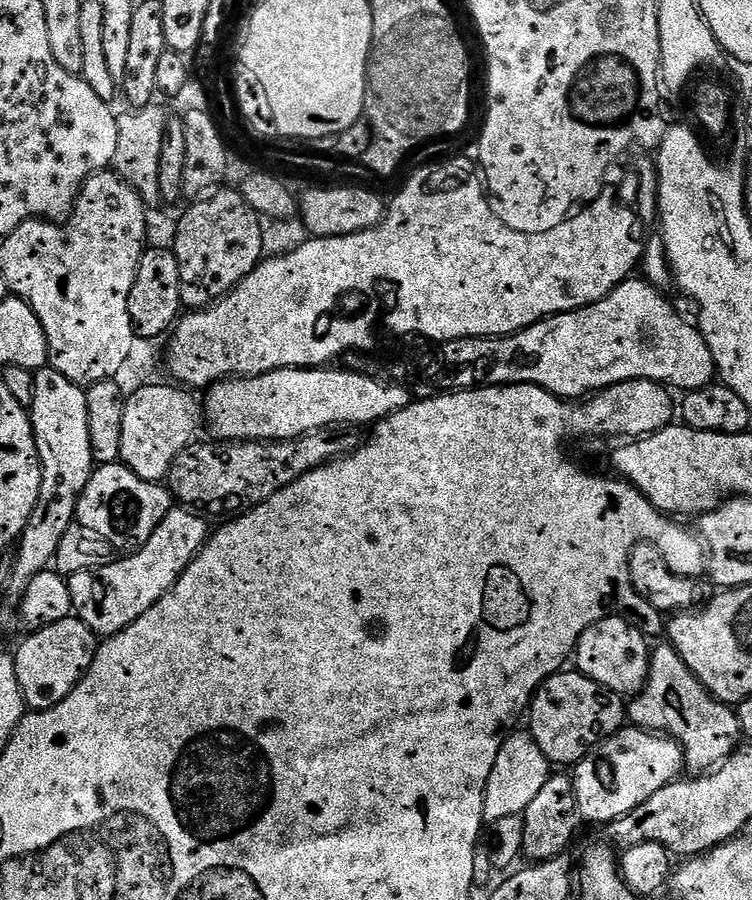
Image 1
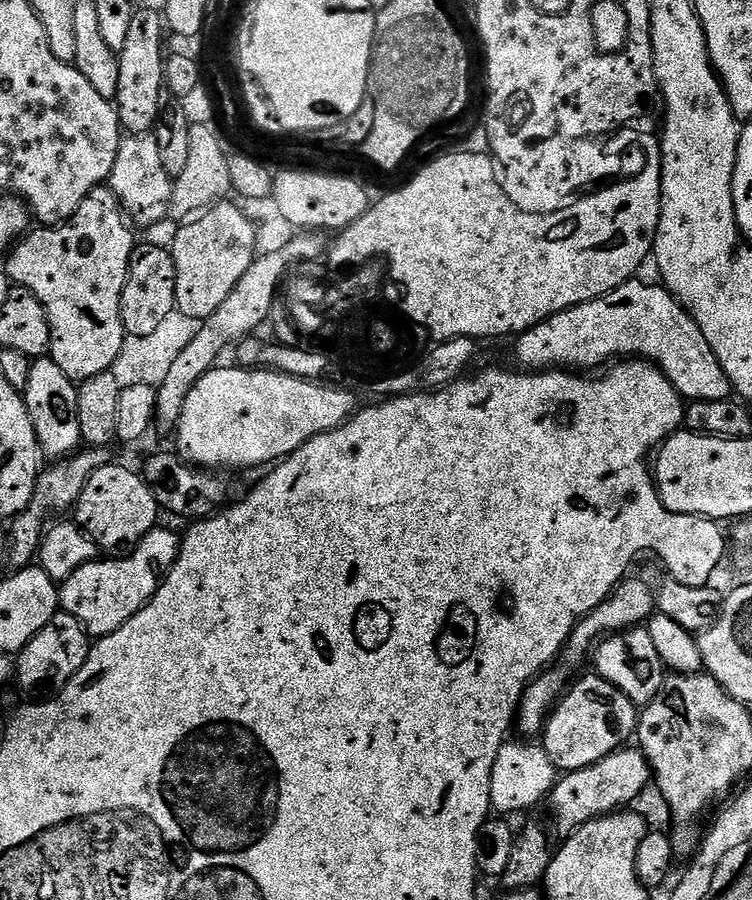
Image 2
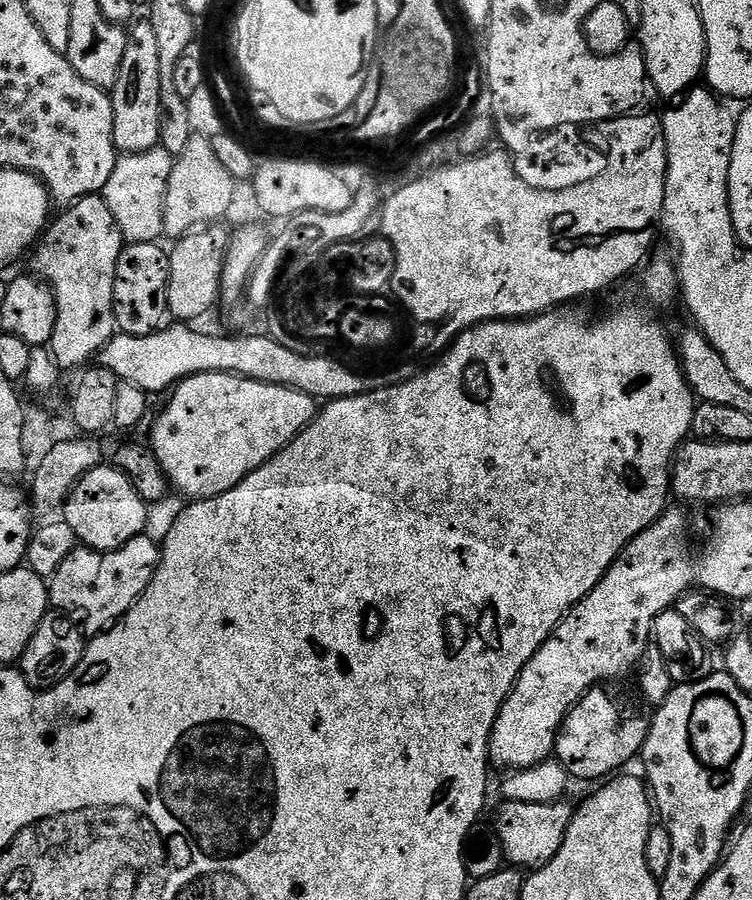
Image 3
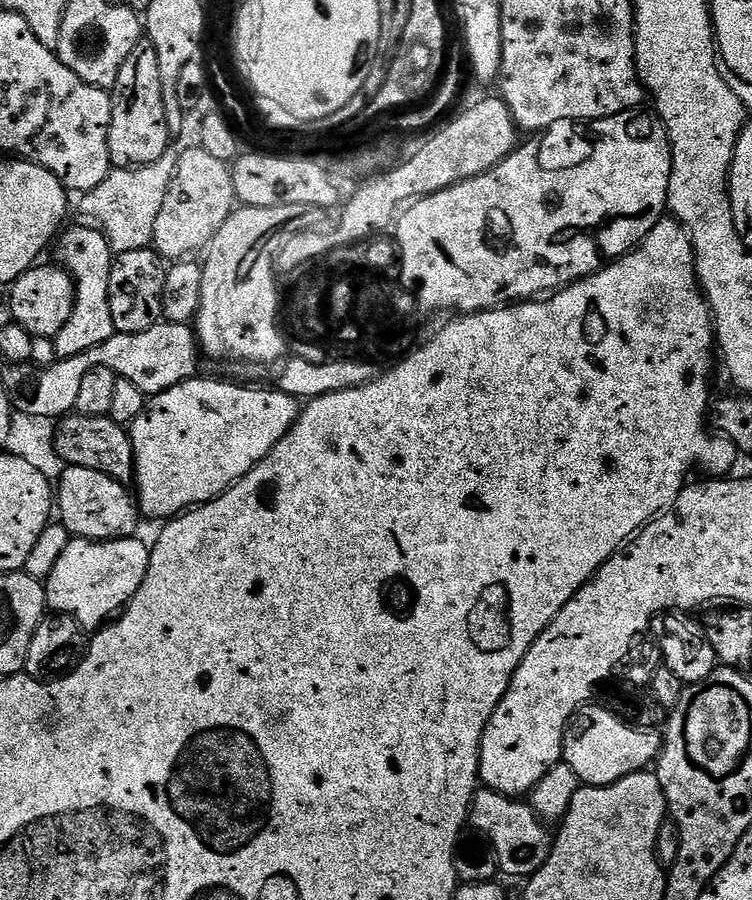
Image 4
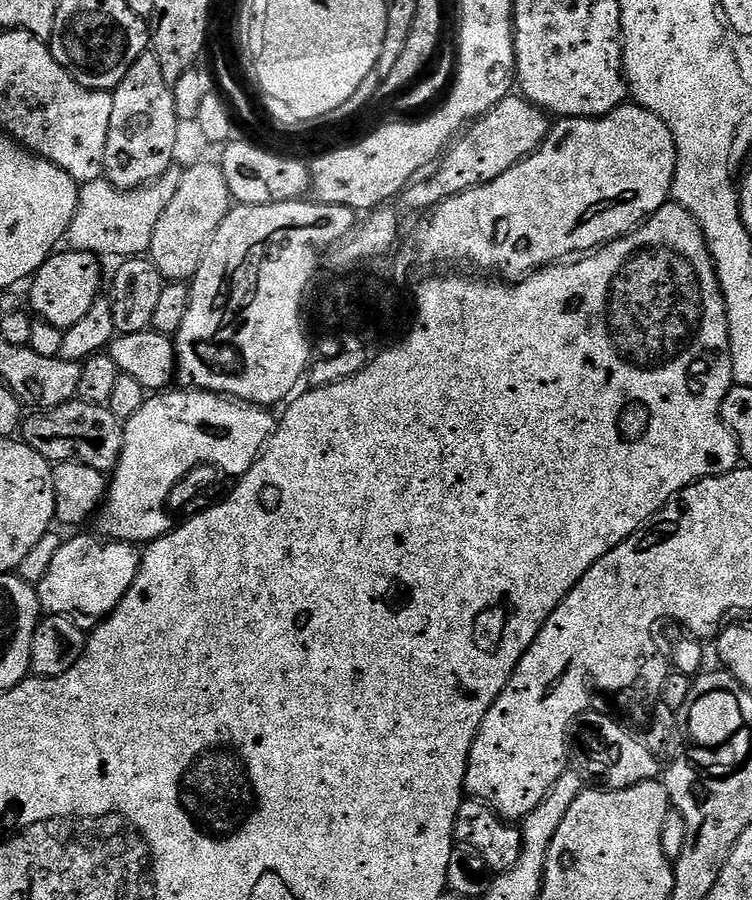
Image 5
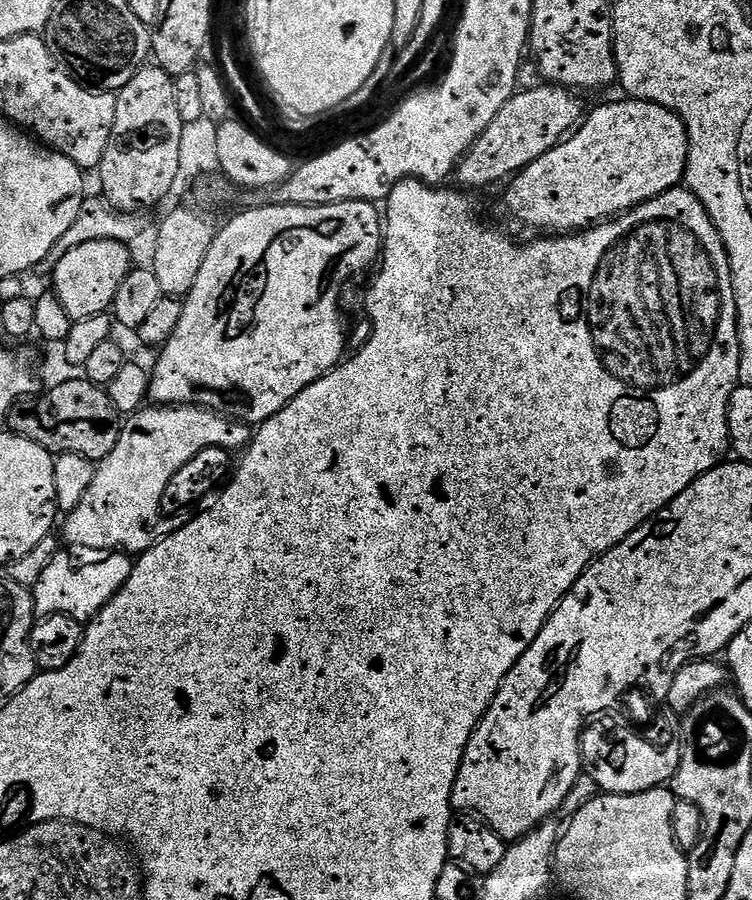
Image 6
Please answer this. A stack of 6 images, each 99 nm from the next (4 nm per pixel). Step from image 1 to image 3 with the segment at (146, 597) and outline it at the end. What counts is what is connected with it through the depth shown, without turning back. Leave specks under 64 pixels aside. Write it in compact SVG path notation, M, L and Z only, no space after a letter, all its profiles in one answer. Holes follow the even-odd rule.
M135 536L126 542L126 546L113 552L95 552L93 548L77 546L50 578L48 599L51 607L74 621L85 637L99 636L108 631L128 613L134 602L138 602L154 578L162 548L150 536Z

